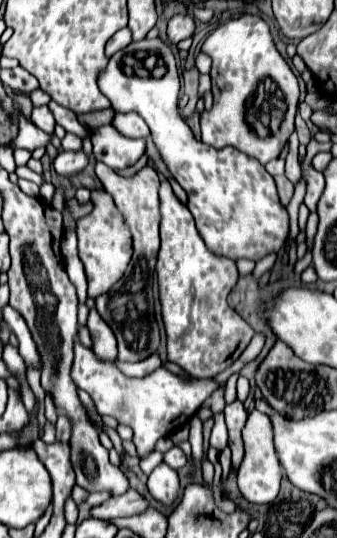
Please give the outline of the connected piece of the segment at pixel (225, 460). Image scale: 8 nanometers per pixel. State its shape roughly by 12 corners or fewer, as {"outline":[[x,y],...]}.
{"outline":[[228,445],[220,452],[221,480],[225,481],[231,468],[231,449]]}

